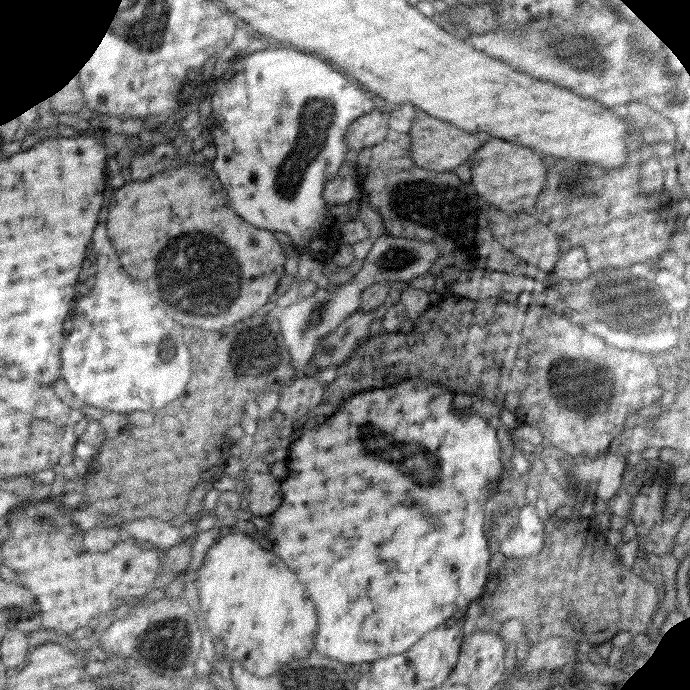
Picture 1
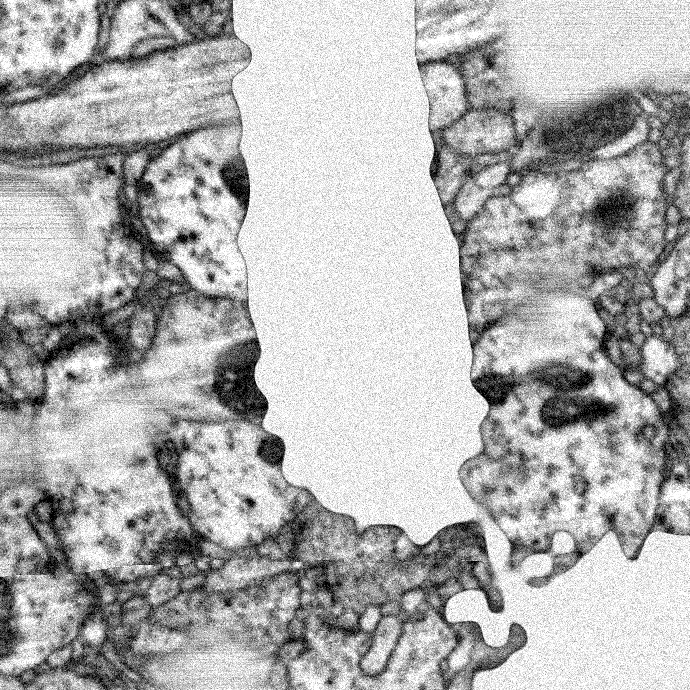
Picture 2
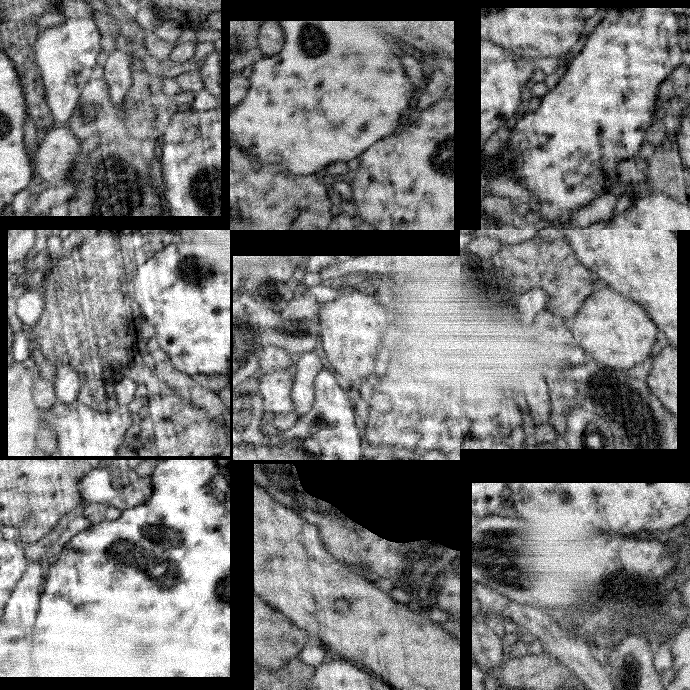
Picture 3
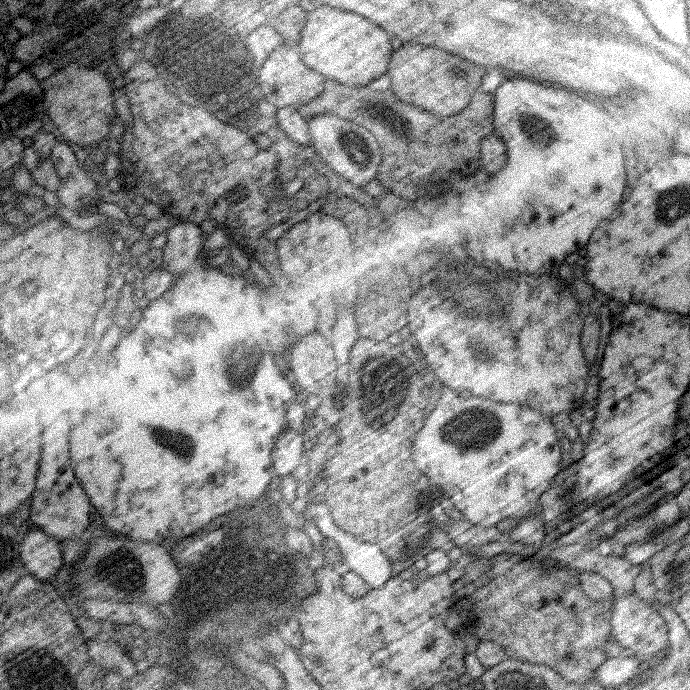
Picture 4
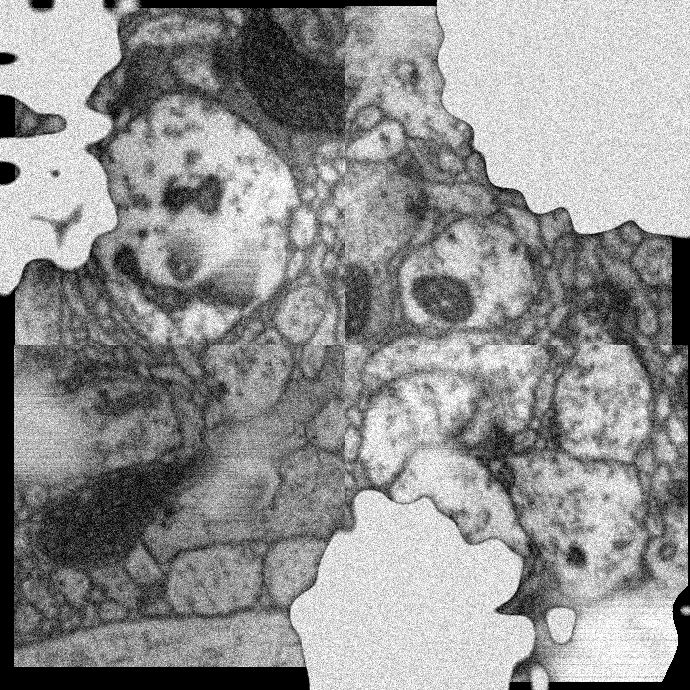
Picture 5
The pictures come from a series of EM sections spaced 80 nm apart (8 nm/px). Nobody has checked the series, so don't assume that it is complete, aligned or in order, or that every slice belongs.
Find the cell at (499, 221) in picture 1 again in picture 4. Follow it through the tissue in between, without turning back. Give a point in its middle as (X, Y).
(285, 82)

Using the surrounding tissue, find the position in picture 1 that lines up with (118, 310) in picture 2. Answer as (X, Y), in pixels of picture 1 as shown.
(142, 137)

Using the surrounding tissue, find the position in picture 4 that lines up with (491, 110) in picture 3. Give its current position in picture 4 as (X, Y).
(534, 465)

